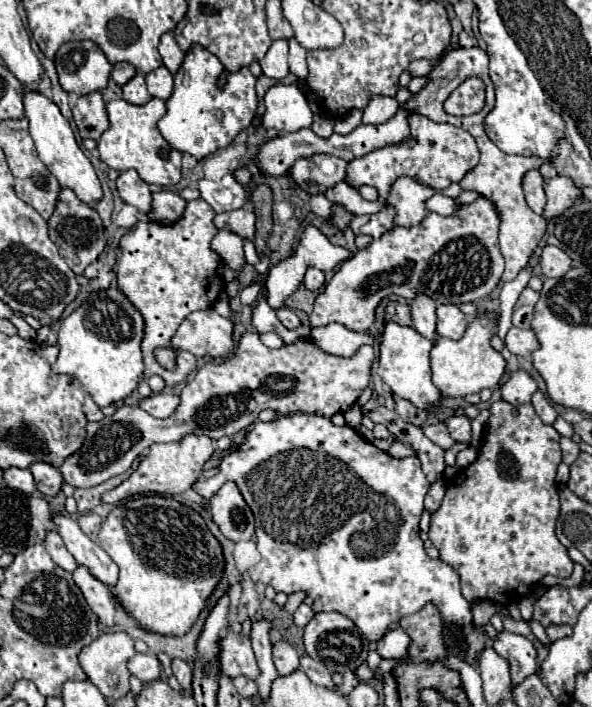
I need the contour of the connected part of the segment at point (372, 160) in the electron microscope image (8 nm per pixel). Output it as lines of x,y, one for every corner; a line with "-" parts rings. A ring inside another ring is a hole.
409,112
407,120
411,128
409,140
401,144
383,146
379,150
365,154
363,158
355,158
349,162
347,178
345,178
349,186
353,188
359,188
363,184
375,186
379,192
379,200
383,202
389,196
391,184
401,176
415,178
417,182
427,184
429,188
435,188
435,190
445,190
451,182
461,180
479,162
477,144
467,130
457,128
453,124
433,122
427,116
421,116
419,112

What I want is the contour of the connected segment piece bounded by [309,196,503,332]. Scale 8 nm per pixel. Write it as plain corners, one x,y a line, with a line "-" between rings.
485,196
461,206
459,212
451,216
431,212
419,226
393,228
339,266
315,300
315,308
309,314
311,326
337,322
353,332
369,332
375,322
375,308
387,294
407,300
423,292
437,304
463,304
489,296
503,274
497,228
497,208
493,208
493,202
485,200

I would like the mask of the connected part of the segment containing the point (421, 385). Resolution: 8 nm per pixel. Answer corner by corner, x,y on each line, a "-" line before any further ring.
387,322
381,334
381,356
377,374
383,378
385,384
389,384
395,396
403,396
421,410
429,410
441,398
439,390
431,382
431,368
429,368
431,346
433,340
421,336
415,328
401,326
397,322

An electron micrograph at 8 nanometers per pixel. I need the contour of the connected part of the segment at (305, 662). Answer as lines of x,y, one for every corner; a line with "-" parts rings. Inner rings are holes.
305,656
305,658
301,658
301,670
311,678
311,682
315,682
317,686
325,686
325,688
329,688
329,690
337,690
337,686
335,686
335,682
333,682
333,672
331,670
327,670
321,662
315,662
313,658
309,658
309,656

